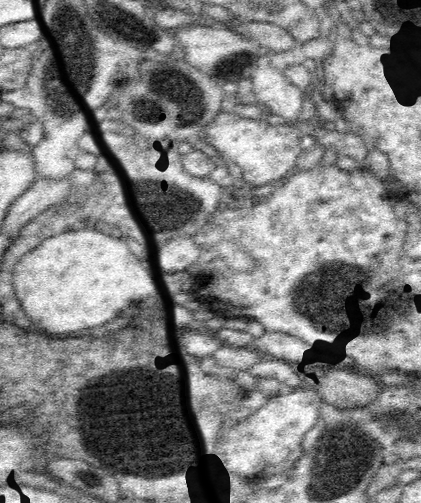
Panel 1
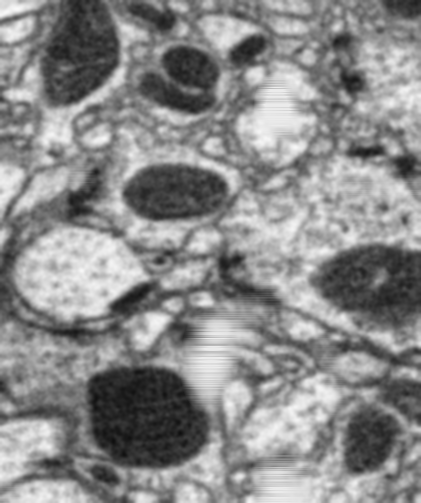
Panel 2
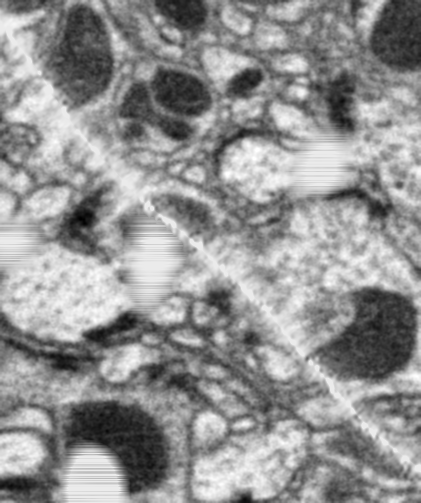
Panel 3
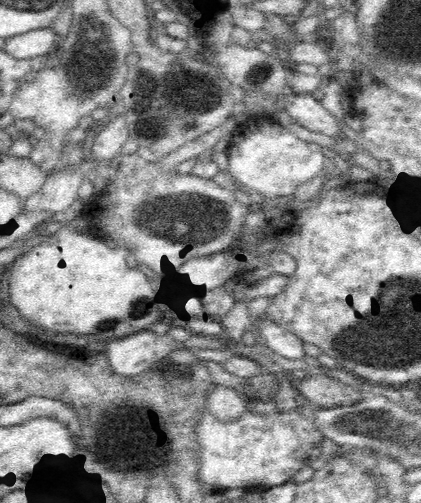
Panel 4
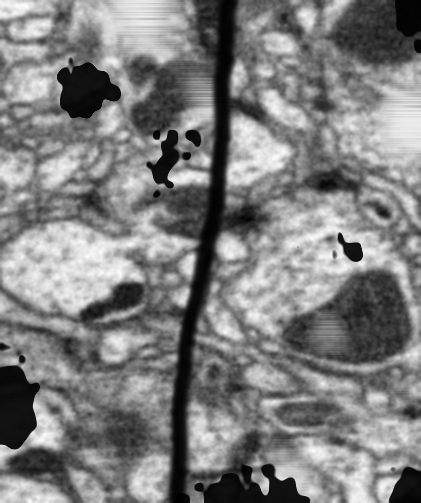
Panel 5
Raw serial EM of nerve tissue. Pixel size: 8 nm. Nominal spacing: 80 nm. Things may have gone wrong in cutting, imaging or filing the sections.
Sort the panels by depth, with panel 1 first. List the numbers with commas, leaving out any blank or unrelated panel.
1, 2, 3, 4, 5

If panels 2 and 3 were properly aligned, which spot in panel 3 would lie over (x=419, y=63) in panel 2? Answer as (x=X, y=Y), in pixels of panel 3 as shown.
(x=409, y=107)

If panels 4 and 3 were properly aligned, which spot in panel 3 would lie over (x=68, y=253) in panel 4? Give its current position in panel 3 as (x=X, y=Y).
(x=60, y=262)

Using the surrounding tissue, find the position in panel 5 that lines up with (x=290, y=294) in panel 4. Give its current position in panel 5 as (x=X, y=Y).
(x=241, y=282)

